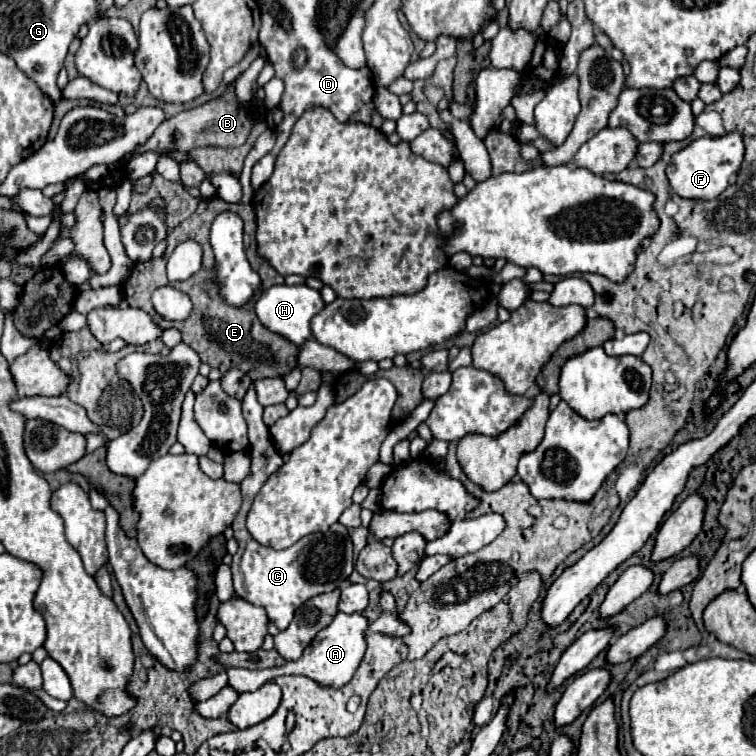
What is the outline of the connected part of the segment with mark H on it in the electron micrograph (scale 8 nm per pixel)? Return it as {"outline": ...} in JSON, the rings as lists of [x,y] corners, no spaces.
{"outline":[[[282,284],[282,286],[272,286],[272,288],[268,288],[268,290],[262,292],[262,296],[260,296],[258,302],[256,302],[256,314],[258,314],[260,322],[262,322],[268,330],[284,336],[286,340],[290,340],[290,342],[296,344],[296,346],[302,346],[306,340],[312,338],[310,320],[312,320],[324,306],[326,306],[326,302],[322,300],[322,296],[320,296],[318,290],[312,290],[312,288],[308,288],[306,284],[302,284],[302,286]]]}

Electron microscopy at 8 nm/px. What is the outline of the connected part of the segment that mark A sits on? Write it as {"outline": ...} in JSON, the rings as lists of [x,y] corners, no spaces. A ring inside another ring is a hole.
{"outline":[[[338,612],[336,618],[332,620],[332,624],[314,638],[314,642],[304,650],[304,654],[298,660],[286,662],[286,666],[282,666],[284,674],[304,674],[322,686],[342,688],[344,684],[348,684],[352,680],[354,672],[358,670],[358,666],[364,658],[366,628],[368,628],[368,618],[364,614]]]}

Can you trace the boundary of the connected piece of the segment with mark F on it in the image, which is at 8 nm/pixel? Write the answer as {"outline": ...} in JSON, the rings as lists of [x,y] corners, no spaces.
{"outline":[[[730,132],[720,138],[698,138],[684,150],[672,156],[670,166],[666,168],[672,192],[688,200],[714,200],[730,184],[730,176],[740,170],[744,160],[744,142],[738,132]]]}

